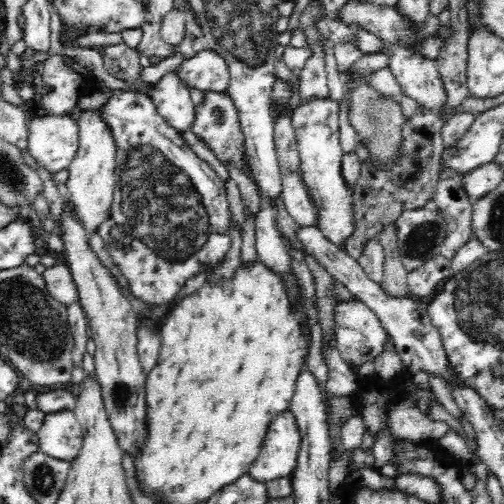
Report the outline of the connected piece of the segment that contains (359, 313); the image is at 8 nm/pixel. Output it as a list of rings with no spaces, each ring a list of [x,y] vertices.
[[[357,298],[351,301],[340,301],[340,304],[334,309],[333,322],[336,326],[338,356],[342,357],[342,360],[354,370],[357,366],[362,366],[364,362],[376,360],[376,356],[380,356],[384,352],[384,346],[388,340],[387,331],[378,315]]]

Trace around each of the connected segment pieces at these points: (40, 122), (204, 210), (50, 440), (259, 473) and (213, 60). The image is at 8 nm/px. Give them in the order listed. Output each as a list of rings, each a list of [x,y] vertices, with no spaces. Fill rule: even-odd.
[[[36,112],[29,119],[28,133],[28,152],[33,156],[28,158],[29,161],[30,158],[35,158],[35,162],[51,174],[70,166],[79,147],[76,115],[54,116]]]
[[[116,90],[106,104],[91,112],[102,117],[106,128],[110,130],[117,156],[114,174],[118,182],[113,206],[108,218],[96,231],[102,236],[112,262],[128,280],[132,296],[146,304],[166,304],[176,298],[186,280],[220,263],[231,246],[228,235],[231,210],[225,184],[214,168],[201,160],[184,142],[180,133],[166,124],[150,96]]]
[[[73,412],[47,414],[44,424],[35,434],[38,438],[38,450],[70,464],[78,458],[84,440],[82,427]]]
[[[289,411],[276,414],[248,476],[261,483],[290,478],[297,464],[301,440],[294,414]]]
[[[210,50],[198,52],[194,58],[182,62],[176,75],[186,88],[196,88],[204,93],[224,93],[230,80],[224,58]]]

